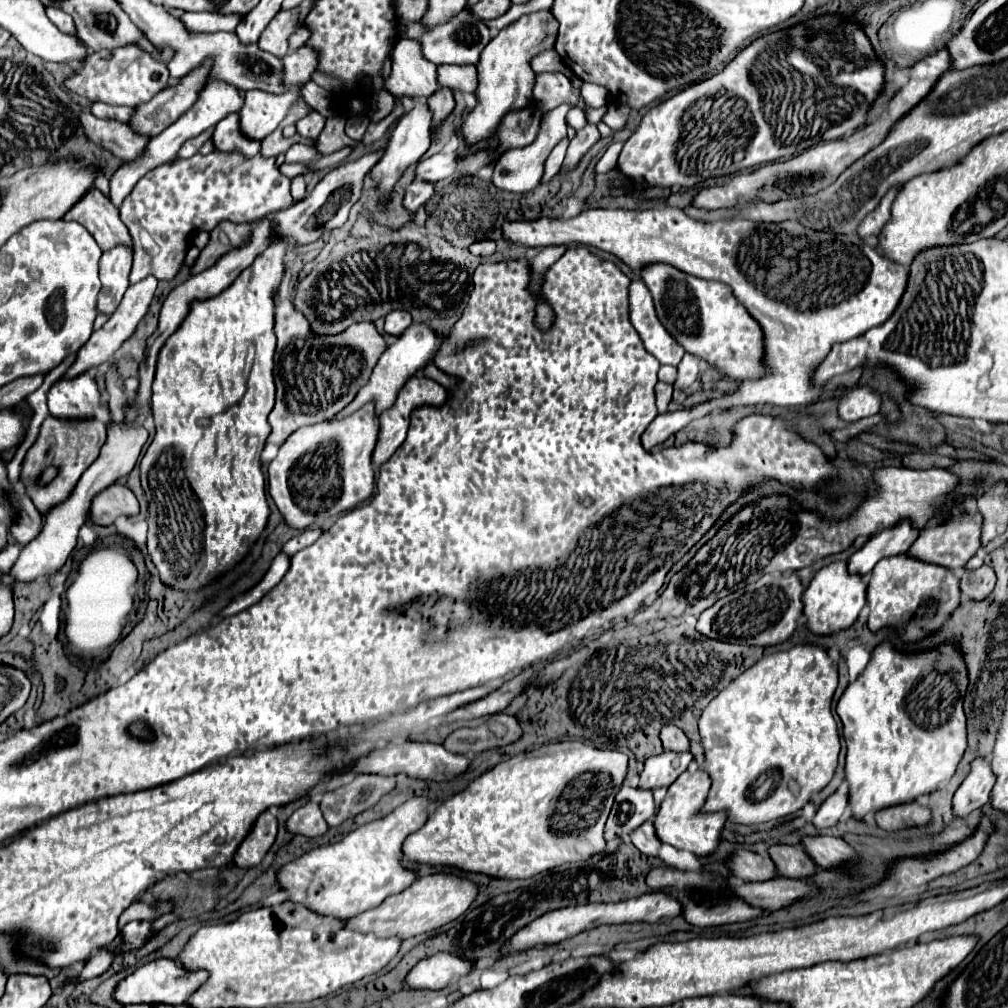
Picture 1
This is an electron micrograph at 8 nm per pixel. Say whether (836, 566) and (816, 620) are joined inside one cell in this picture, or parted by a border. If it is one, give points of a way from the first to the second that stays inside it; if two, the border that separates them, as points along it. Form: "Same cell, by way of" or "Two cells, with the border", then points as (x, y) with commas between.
Same cell, by way of (831, 571), (822, 599), (817, 603), (814, 614)

